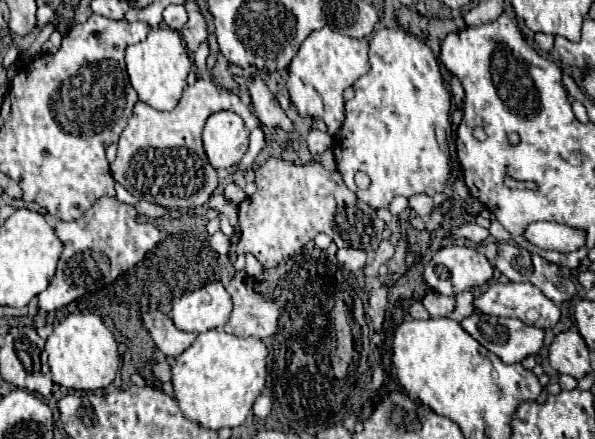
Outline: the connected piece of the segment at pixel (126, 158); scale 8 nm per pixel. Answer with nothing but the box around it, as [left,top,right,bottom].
[110,79,256,209]

